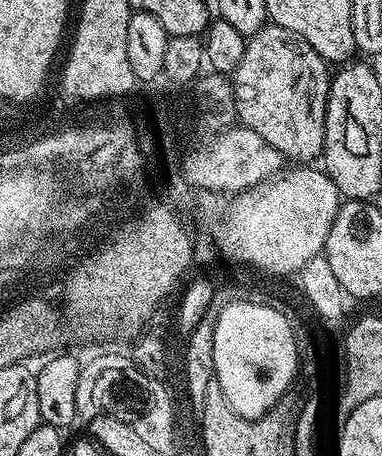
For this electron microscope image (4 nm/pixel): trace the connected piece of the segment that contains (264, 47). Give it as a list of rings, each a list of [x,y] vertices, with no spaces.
[[[265,24],[247,37],[241,67],[244,82],[238,94],[242,94],[242,116],[287,157],[317,159],[325,144],[325,106],[332,74],[316,48],[288,28]]]

